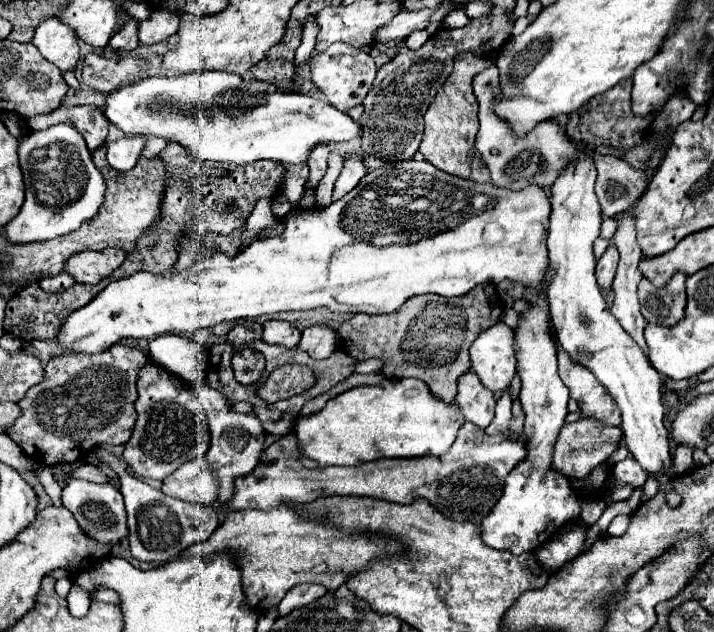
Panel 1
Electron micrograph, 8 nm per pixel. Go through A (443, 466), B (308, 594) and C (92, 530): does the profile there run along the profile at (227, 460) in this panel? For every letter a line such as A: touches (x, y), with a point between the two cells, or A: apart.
A: touches (243, 476)
B: apart
C: apart

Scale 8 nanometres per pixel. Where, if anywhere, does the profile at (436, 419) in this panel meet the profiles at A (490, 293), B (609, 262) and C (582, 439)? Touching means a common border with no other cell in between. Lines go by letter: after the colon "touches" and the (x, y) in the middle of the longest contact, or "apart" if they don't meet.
A: touches (426, 384)
B: apart
C: apart

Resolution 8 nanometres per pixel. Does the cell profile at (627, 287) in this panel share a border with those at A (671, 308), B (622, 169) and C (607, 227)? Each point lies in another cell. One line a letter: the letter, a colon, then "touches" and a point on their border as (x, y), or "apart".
A: touches (640, 303)
B: touches (623, 211)
C: touches (615, 230)

